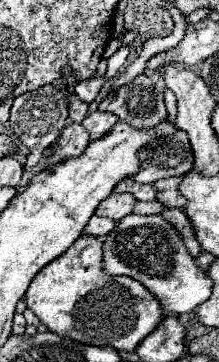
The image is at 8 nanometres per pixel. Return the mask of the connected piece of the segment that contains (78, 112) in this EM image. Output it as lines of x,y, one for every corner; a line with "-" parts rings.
73,95
73,105
69,105
69,109
71,109
69,117
71,117
73,123
81,123
85,119
85,115
87,115
87,103
79,101
77,95

